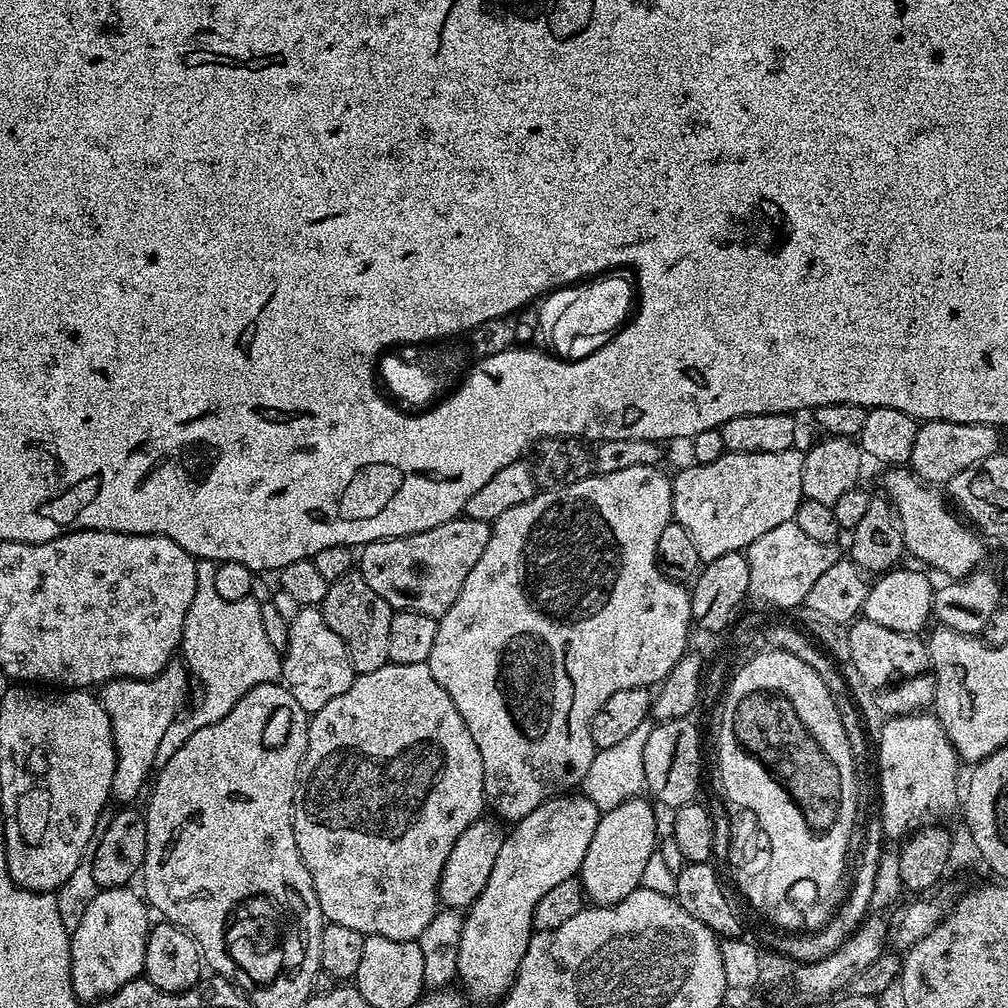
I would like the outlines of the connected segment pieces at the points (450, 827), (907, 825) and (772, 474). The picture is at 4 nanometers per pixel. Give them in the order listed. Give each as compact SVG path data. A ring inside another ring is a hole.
M389 662L373 672L361 672L350 690L346 690L346 694L338 694L338 698L326 702L322 710L311 713L308 722L308 745L300 763L300 777L296 782L292 825L294 842L298 842L298 854L306 870L310 870L318 906L327 923L358 930L364 937L381 936L394 938L398 942L419 941L422 930L426 930L430 918L434 918L438 911L438 889L446 858L450 858L450 850L454 850L454 842L458 842L462 830L481 819L483 812L480 811L485 811L485 808L482 754L478 754L478 746L474 746L474 738L470 738L470 730L466 730L466 722L462 722L462 714L458 714L458 706L454 706L450 694L446 694L446 690L438 686L438 678L430 674L427 662Z
M913 714L894 716L885 719L884 729L878 741L880 764L878 760L878 817L884 832L888 836L904 838L913 830L919 829L925 822L932 822L935 816L948 816L958 808L958 784L956 775L960 772L962 761L956 755L946 730L942 730L939 720L932 714Z
M793 446L790 450L778 450L778 454L746 454L725 451L718 462L689 463L689 468L681 470L672 481L672 519L684 527L686 534L694 538L701 562L722 558L722 554L744 552L762 534L782 526L782 522L796 519L796 511L801 502L802 466L804 452Z

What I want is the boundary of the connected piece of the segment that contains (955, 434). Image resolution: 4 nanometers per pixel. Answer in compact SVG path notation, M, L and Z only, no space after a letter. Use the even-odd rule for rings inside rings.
M926 420L917 427L910 468L919 479L932 486L944 486L954 474L975 469L1001 447L1000 436L990 424L955 424Z

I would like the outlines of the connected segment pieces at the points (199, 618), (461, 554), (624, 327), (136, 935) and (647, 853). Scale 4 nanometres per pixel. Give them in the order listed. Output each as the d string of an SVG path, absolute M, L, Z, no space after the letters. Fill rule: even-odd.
M196 560L196 589L194 602L190 602L190 610L186 610L186 622L182 626L182 638L179 651L189 673L201 684L200 701L193 703L174 722L170 722L166 734L162 734L156 768L166 766L174 753L188 741L202 726L210 726L234 706L254 686L274 684L282 676L281 649L270 646L270 638L266 638L266 629L262 627L261 601L255 595L238 598L238 602L226 602L226 598L218 595L214 590L214 574L217 561ZM257 599L257 600L256 600ZM193 707L193 708L192 708ZM192 708L192 709L191 709Z
M457 518L418 534L375 540L359 549L358 571L366 586L371 586L374 594L382 594L393 610L439 618L462 594L462 586L482 558L491 533L492 525L487 520Z
M608 264L608 268L596 268L596 272L584 272L584 276L572 276L572 280L563 280L562 286L558 289L558 296L560 296L561 344L558 358L563 364L584 364L584 360L592 360L592 356L600 356L600 352L604 352L608 344L616 344L616 340L620 340L620 336L624 336L624 332L628 332L628 328L632 328L636 320L640 320L640 312L644 312L644 284L640 284L640 268L636 268L636 264Z
M125 886L97 891L97 896L85 906L80 925L71 929L70 974L74 994L81 1002L101 1000L104 996L114 994L118 986L141 979L150 927L149 909L141 893L132 890Z
M633 798L622 802L622 806L614 806L614 810L603 813L598 822L598 830L594 830L594 838L590 838L590 846L586 850L586 858L582 862L578 879L584 895L593 905L603 906L606 904L617 904L626 898L633 890L645 883L644 871L648 863L653 863L658 852L658 831L656 832L656 812L647 799Z

